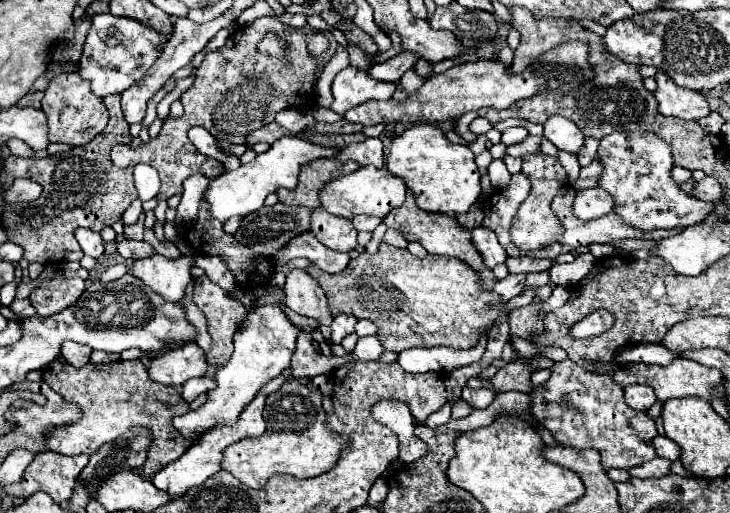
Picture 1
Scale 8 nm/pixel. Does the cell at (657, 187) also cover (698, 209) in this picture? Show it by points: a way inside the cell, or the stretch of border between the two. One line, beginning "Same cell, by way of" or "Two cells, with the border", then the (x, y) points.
Same cell, by way of (665, 185)

